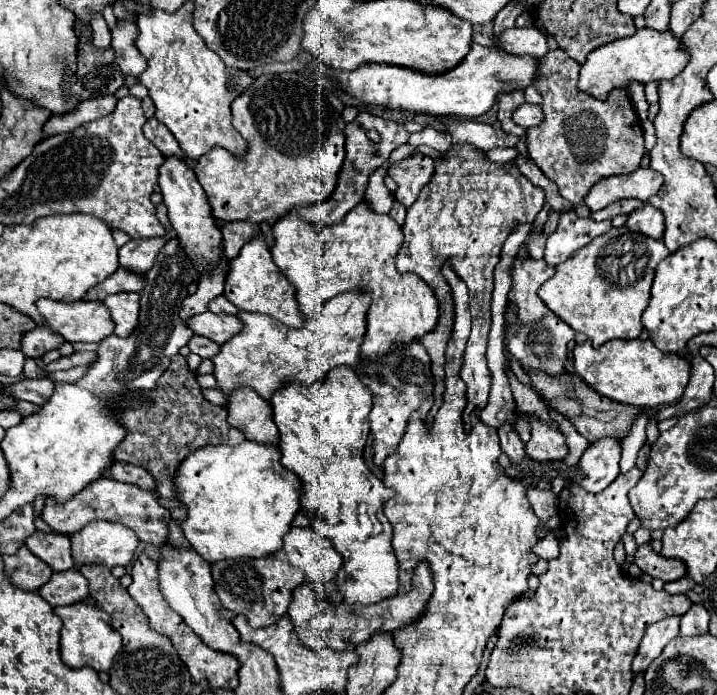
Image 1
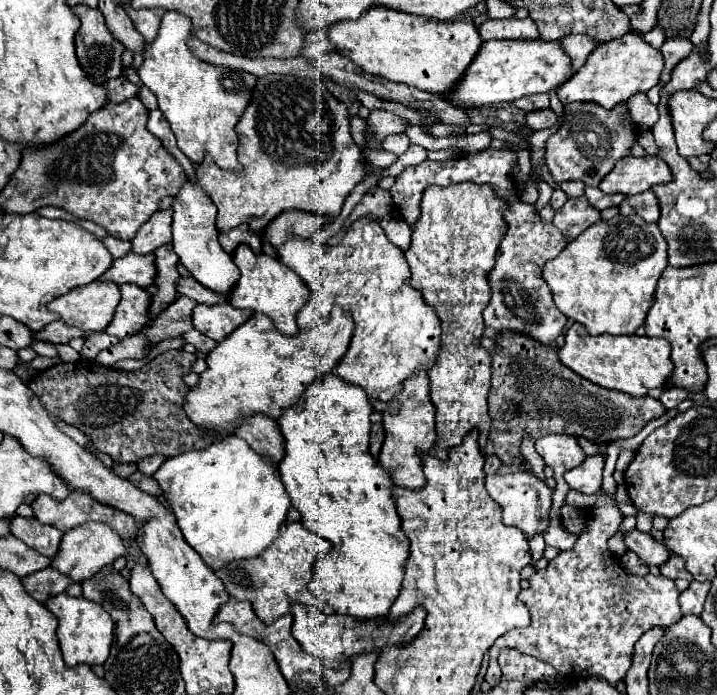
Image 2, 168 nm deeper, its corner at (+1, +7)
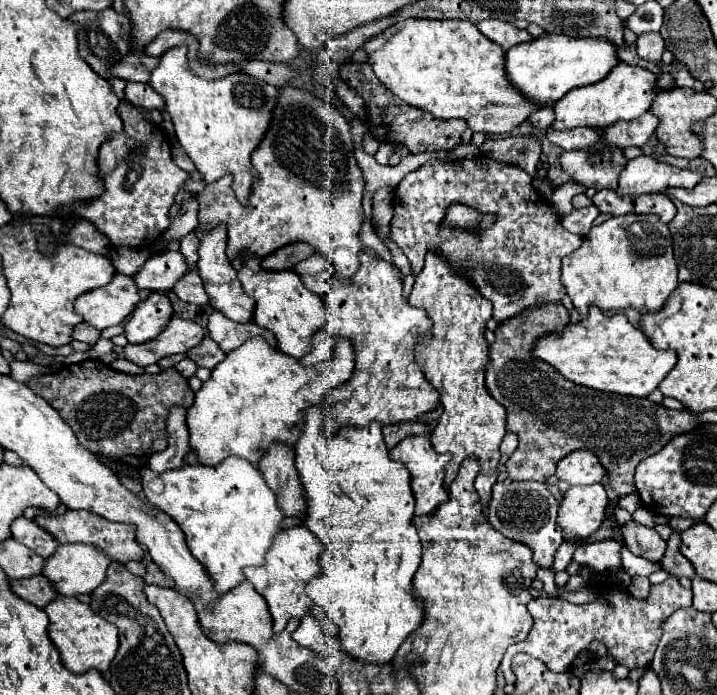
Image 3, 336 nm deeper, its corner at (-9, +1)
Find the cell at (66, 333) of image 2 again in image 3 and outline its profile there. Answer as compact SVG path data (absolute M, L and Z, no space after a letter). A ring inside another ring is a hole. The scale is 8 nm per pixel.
M80 323L80 325L74 329L74 335L72 335L72 337L78 339L78 341L84 341L84 343L94 345L94 343L100 339L100 331L94 329L94 327L88 325L88 323Z

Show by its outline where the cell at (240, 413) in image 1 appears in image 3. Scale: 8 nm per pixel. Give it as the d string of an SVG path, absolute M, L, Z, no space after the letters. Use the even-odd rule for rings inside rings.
M272 443L266 455L262 457L262 475L266 485L274 491L276 503L286 517L296 517L304 521L306 499L304 487L300 483L298 471L294 467L294 451L284 443Z

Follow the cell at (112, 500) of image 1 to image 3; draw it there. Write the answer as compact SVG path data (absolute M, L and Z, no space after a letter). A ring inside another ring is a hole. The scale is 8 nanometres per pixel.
M66 511L64 515L46 515L46 517L34 517L34 521L46 529L54 539L58 539L60 543L90 543L96 549L102 549L102 553L106 553L110 557L110 561L118 561L118 563L128 563L128 561L140 561L144 551L142 547L136 543L134 525L126 525L126 523L112 523L106 521L90 511Z

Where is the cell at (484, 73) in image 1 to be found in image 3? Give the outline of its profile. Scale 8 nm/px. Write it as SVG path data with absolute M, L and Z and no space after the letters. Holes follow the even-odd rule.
M542 35L540 39L520 43L506 53L506 73L514 87L536 103L556 103L570 89L586 87L602 81L620 59L612 41L602 37L566 37L566 35Z

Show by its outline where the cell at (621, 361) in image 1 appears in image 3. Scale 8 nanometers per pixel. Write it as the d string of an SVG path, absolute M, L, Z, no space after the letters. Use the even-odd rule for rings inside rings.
M592 305L590 313L578 323L568 323L562 331L542 335L534 343L532 355L552 365L576 385L630 397L648 397L676 365L676 353L654 349L650 341L630 325L624 313L606 317L596 305Z

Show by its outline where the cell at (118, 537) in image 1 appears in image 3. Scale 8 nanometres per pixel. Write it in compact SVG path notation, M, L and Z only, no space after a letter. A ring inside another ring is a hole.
M60 545L56 553L46 557L46 565L42 567L42 575L52 581L52 587L56 589L58 595L80 595L80 593L92 593L104 579L106 579L106 569L110 565L110 559L98 551L92 545Z

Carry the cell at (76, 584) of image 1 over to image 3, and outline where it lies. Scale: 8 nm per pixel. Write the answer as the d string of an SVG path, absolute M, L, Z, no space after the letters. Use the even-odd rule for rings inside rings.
M44 575L28 577L28 579L22 579L22 581L10 581L10 589L12 589L18 597L22 597L24 601L28 601L28 603L40 607L40 609L58 595L58 593L54 591L52 583L50 583Z

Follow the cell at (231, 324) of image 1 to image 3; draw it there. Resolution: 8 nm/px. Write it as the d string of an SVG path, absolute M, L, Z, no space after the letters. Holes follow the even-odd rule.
M214 311L210 315L208 333L210 333L210 339L214 339L224 353L234 351L244 341L248 341L252 337L258 337L258 335L266 337L266 341L270 343L270 347L276 349L276 339L274 339L274 335L268 329L260 329L256 323L244 323L244 325L234 323L234 321L230 321L228 317L224 317L218 311Z

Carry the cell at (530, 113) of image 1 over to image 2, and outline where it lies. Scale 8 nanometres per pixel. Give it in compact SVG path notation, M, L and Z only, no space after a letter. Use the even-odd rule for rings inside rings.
M552 109L526 113L526 125L528 125L530 129L534 129L534 131L538 131L538 129L548 129L548 127L556 125L556 121L558 121L558 117L554 115Z

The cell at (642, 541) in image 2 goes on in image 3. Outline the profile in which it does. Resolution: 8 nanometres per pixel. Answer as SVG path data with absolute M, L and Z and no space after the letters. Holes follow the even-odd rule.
M630 521L622 525L622 535L626 541L626 547L648 561L662 561L662 555L666 551L666 541L652 529L644 527L636 521Z

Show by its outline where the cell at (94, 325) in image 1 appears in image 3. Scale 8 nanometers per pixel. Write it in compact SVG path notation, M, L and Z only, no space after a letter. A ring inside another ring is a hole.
M116 273L106 287L92 289L76 299L76 313L96 329L106 329L124 321L140 301L132 277Z

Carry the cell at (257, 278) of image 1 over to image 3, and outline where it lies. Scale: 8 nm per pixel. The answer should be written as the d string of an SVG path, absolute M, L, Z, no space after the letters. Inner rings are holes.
M246 265L242 267L242 271L238 273L238 279L242 283L242 289L254 297L256 301L256 309L254 309L254 323L272 331L276 341L278 341L278 349L286 355L292 355L296 359L304 357L310 349L312 349L312 333L316 333L320 329L320 325L326 325L326 305L322 303L322 299L314 293L310 293L304 285L302 285L302 279L294 273L294 271L258 271L258 273L252 273Z

